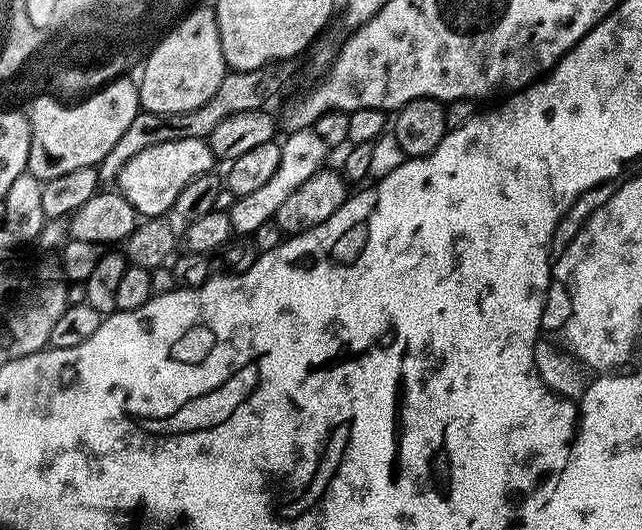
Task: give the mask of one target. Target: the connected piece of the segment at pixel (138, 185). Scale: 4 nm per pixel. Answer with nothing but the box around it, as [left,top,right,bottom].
[116,138,214,218]

